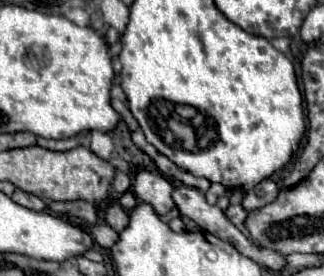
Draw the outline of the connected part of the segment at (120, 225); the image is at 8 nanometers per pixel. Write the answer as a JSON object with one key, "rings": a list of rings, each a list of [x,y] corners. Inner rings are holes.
{"rings":[[[113,204],[113,206],[109,206],[109,210],[107,210],[107,214],[105,214],[105,222],[107,222],[115,232],[121,232],[121,230],[125,230],[127,224],[129,224],[129,214],[127,214],[127,210],[123,210],[119,204]]]}

